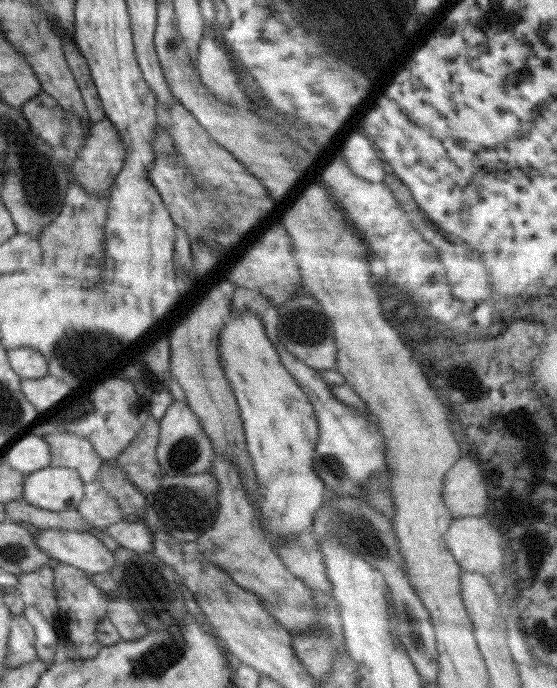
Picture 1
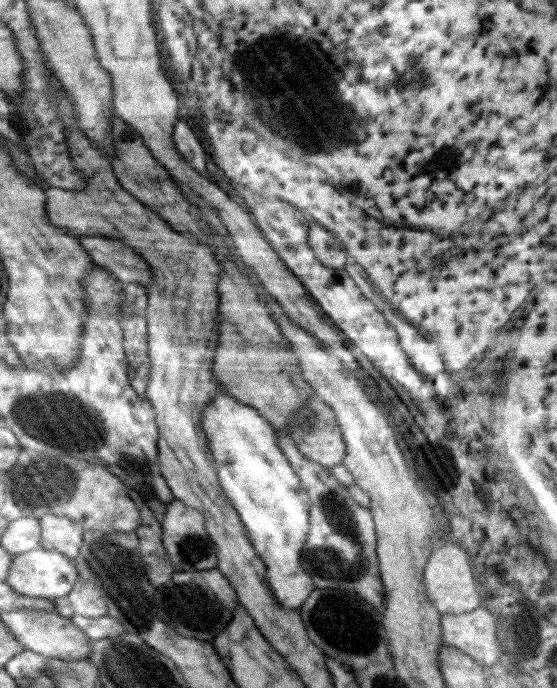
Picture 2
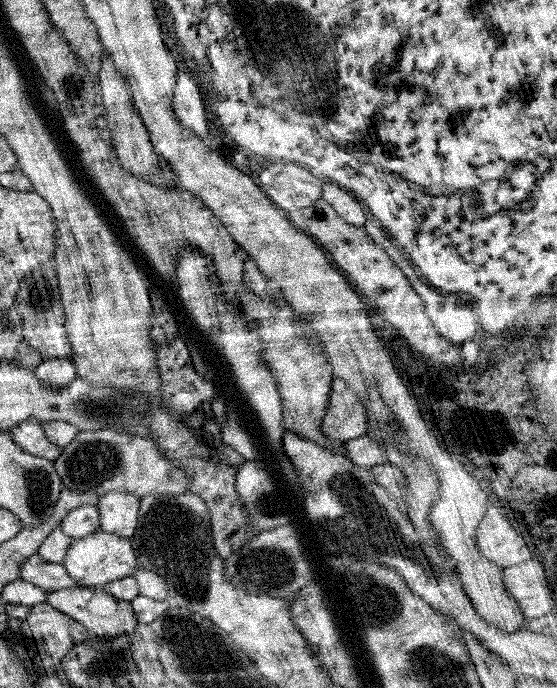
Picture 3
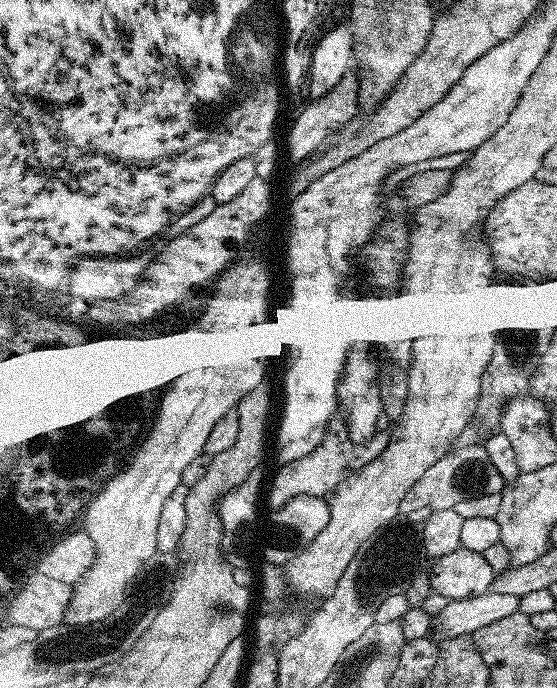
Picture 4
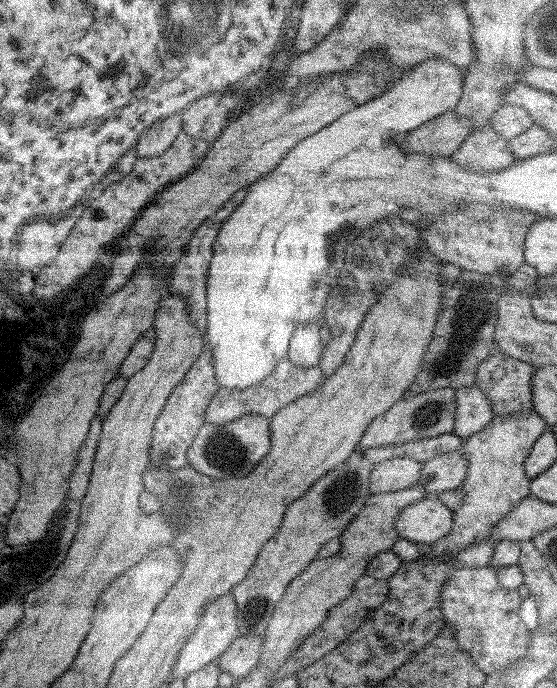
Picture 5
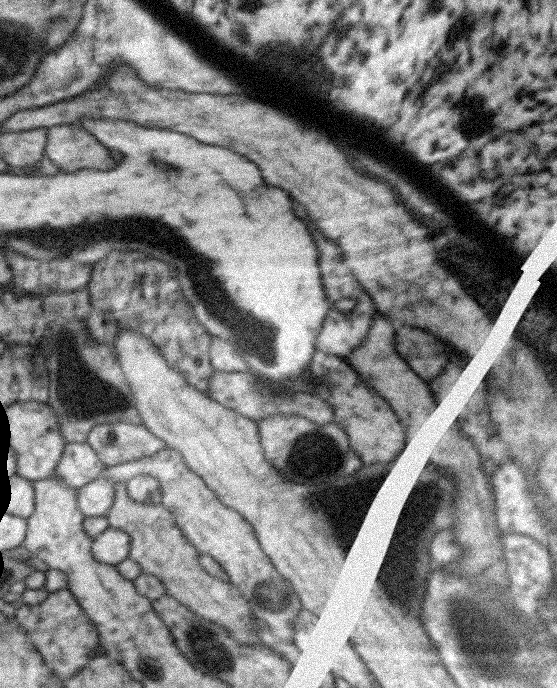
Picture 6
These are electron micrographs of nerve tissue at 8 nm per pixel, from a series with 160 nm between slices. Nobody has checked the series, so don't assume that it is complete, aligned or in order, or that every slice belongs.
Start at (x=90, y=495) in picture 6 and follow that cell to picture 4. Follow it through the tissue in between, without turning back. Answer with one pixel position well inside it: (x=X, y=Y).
(x=479, y=534)

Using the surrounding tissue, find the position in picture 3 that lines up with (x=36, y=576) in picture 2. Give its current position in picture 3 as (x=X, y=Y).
(x=100, y=561)

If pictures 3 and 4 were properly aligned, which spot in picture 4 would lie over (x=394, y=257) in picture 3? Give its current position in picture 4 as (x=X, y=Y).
(x=178, y=235)

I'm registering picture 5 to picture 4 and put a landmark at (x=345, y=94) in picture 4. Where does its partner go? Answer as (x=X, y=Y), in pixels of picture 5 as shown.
(x=326, y=57)

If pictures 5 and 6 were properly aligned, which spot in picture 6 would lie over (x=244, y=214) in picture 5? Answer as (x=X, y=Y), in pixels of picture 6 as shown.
(x=293, y=225)

